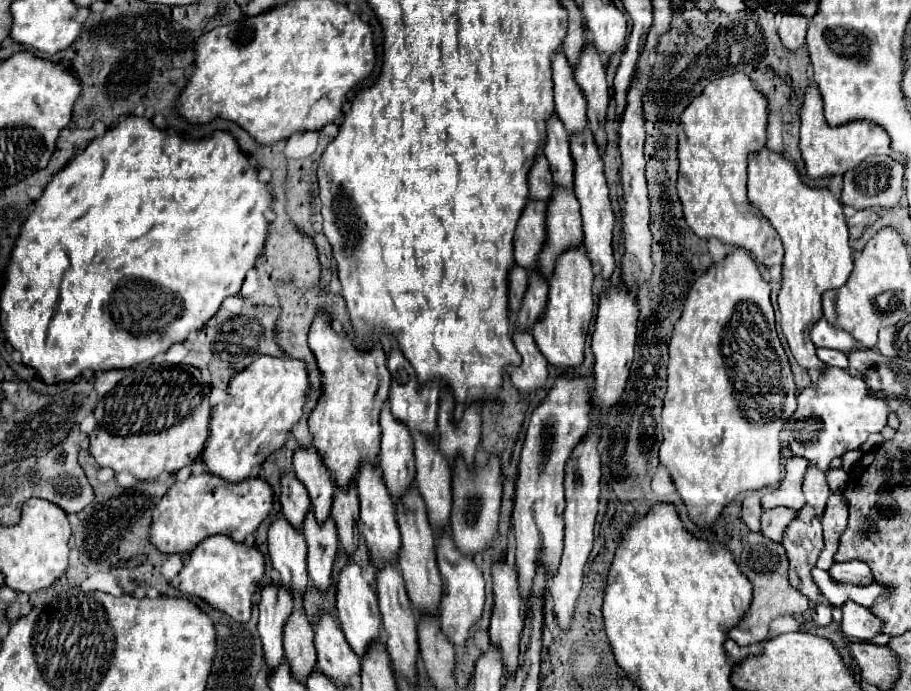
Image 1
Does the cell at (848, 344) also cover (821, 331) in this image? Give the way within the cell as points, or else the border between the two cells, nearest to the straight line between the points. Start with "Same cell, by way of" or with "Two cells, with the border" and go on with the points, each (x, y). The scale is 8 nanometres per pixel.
Same cell, by way of (839, 341), (830, 336)

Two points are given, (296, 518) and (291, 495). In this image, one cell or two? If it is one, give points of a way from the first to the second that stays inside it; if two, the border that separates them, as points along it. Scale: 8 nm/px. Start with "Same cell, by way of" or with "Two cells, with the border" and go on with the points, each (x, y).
Same cell, by way of (300, 508)

